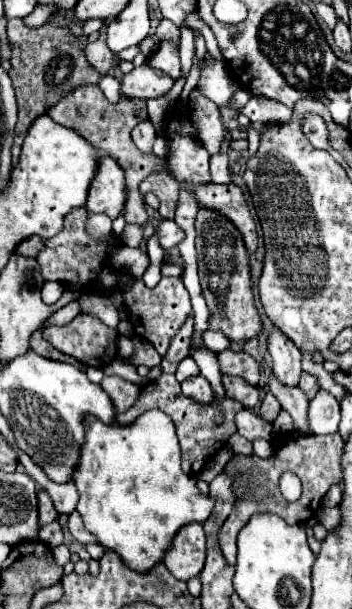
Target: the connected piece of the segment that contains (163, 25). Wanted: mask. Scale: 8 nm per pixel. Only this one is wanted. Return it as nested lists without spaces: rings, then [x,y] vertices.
[[[165,18],[159,22],[157,32],[155,32],[159,40],[179,40],[179,34],[181,34],[179,28],[171,20],[165,20]]]

